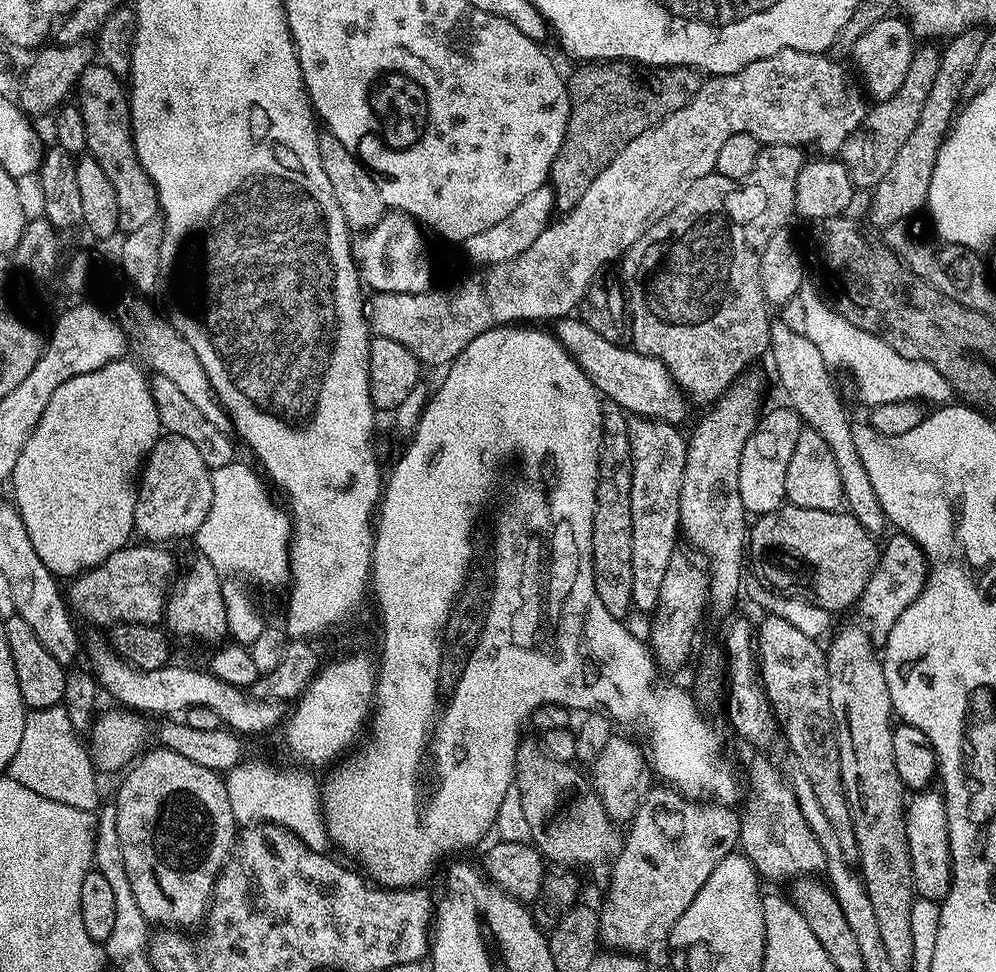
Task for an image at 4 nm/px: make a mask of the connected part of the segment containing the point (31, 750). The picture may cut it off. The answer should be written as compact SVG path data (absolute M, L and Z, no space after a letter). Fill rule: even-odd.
M64 705L31 709L25 715L21 745L8 764L9 779L21 782L22 786L51 801L95 811L100 804L96 782L98 774L87 747L83 747L77 737L78 732Z

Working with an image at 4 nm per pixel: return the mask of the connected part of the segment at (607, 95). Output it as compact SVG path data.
M627 61L584 62L579 67L566 80L570 114L550 177L550 187L556 199L555 211L560 214L570 211L582 194L590 190L590 182L602 174L607 161L613 160L639 134L688 105L702 83L701 75L695 69L683 66L669 69L669 74L653 87L640 82Z

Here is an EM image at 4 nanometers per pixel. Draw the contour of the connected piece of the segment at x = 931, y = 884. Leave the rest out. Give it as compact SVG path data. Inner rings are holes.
M939 791L917 792L907 801L908 849L912 859L912 882L917 897L943 901L950 883L950 849L948 846L948 809Z

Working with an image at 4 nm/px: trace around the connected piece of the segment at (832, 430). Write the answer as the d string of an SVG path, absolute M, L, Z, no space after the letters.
M776 322L772 324L771 356L772 364L776 367L776 376L788 395L787 403L807 427L826 438L826 444L834 454L834 462L838 462L838 478L842 478L847 511L856 516L858 522L862 522L867 532L880 534L886 528L886 515L878 494L874 492L874 486L870 484L870 474L866 472L866 466L862 464L862 458L854 448L853 421L848 420L848 412L836 393L835 382L832 381L833 373L818 351L818 346L814 346L814 342L810 342L810 338L801 329Z

